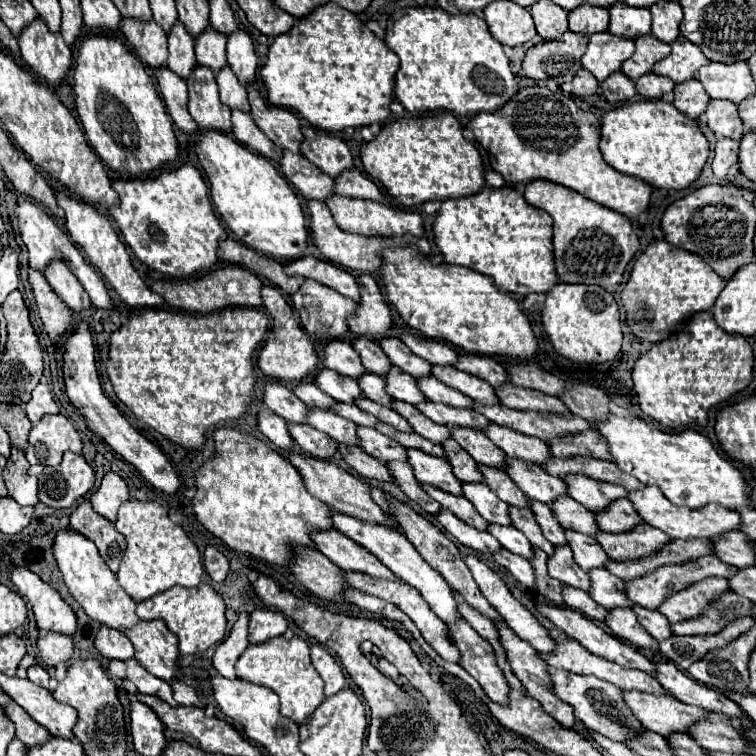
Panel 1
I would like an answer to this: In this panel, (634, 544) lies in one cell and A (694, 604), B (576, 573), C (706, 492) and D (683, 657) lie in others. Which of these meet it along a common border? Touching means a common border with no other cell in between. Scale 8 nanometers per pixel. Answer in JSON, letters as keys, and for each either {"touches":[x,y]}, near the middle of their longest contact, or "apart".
{"A":"apart","B":"apart","C":"apart","D":"apart"}

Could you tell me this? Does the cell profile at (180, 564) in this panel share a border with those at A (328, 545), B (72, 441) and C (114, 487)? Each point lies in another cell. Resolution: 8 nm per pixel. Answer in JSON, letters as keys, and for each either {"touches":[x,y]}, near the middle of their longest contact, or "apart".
{"A":"apart","B":"apart","C":{"touches":[118,510]}}

